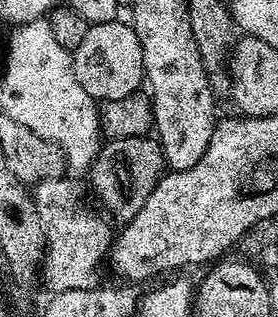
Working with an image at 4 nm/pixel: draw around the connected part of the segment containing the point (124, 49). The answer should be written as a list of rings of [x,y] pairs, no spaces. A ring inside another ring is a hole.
[[[118,19],[89,26],[87,35],[83,35],[83,43],[72,50],[75,79],[79,79],[79,87],[98,103],[123,99],[138,92],[145,81],[143,47],[139,47],[132,24],[125,22],[124,25],[123,21]]]

